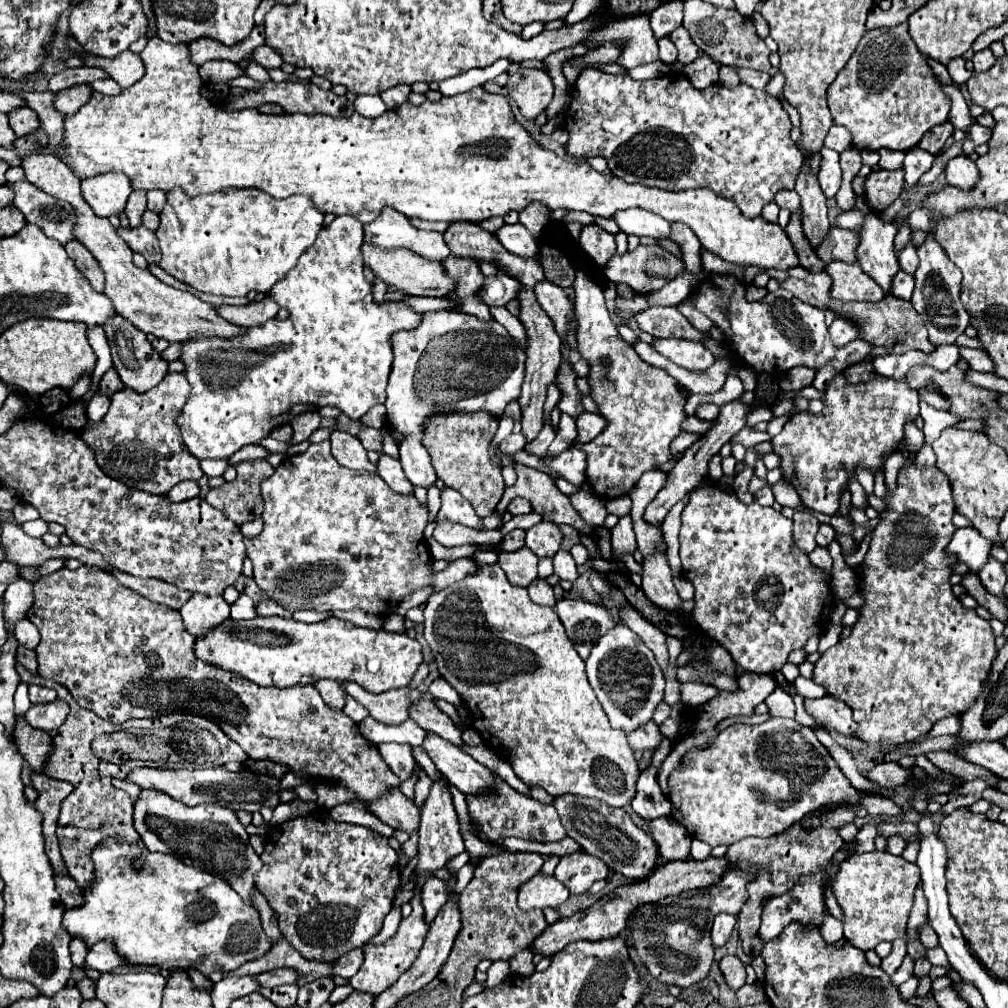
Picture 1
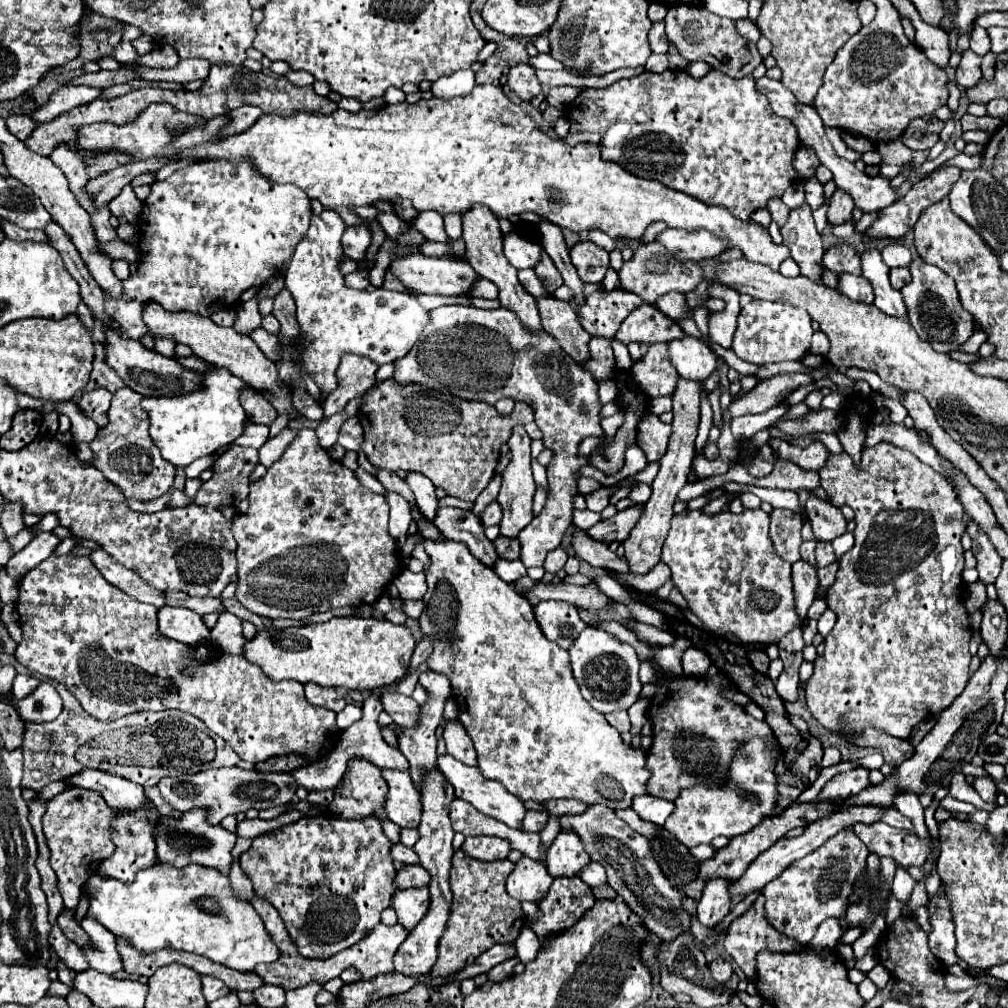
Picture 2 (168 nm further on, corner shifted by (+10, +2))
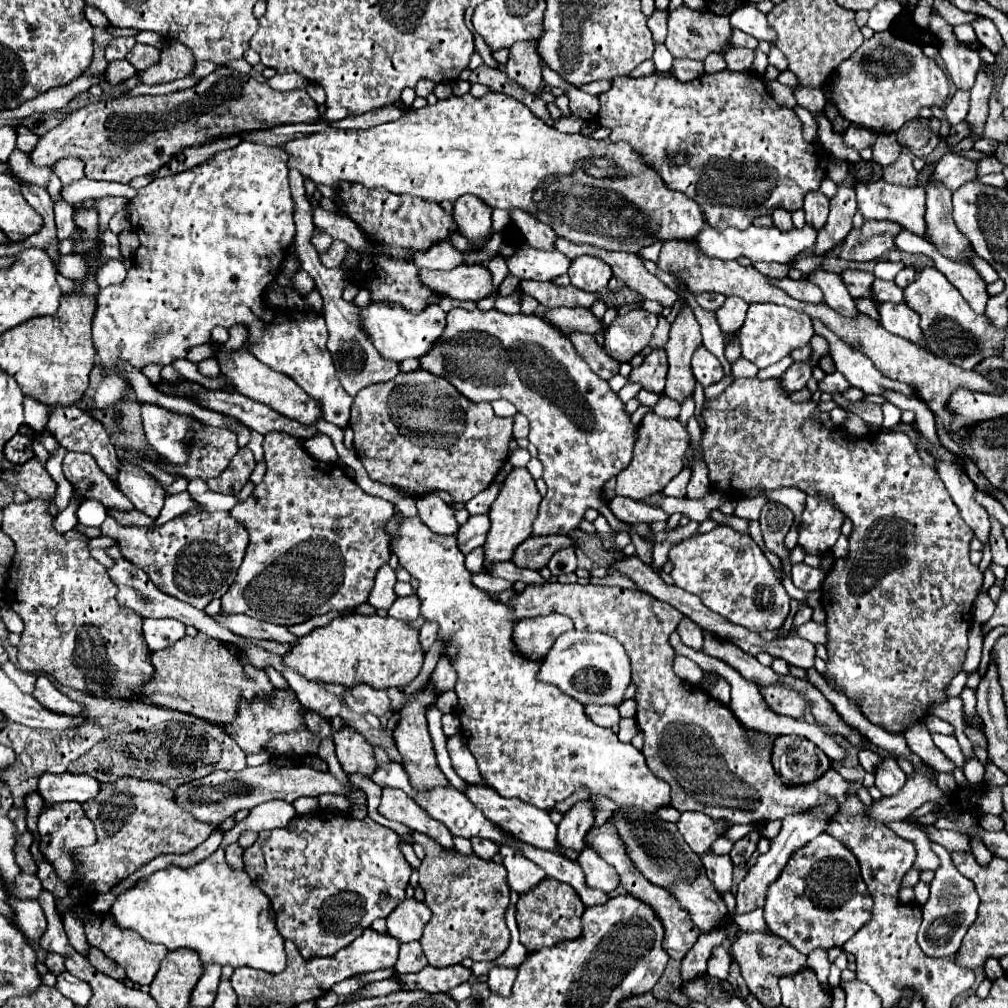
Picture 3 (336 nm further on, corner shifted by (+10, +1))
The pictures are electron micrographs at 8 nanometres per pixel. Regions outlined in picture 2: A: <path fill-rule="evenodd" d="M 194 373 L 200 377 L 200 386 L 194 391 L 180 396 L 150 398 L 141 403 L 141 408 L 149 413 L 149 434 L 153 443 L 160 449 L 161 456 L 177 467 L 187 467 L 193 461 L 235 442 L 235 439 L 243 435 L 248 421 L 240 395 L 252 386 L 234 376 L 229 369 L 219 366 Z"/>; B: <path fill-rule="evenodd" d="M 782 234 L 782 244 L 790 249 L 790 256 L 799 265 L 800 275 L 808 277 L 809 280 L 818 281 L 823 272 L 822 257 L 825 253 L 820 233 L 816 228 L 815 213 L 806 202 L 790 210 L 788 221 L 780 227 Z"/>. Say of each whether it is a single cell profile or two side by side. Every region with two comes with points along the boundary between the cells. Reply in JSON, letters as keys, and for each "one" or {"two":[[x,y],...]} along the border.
{"A":"one","B":"one"}

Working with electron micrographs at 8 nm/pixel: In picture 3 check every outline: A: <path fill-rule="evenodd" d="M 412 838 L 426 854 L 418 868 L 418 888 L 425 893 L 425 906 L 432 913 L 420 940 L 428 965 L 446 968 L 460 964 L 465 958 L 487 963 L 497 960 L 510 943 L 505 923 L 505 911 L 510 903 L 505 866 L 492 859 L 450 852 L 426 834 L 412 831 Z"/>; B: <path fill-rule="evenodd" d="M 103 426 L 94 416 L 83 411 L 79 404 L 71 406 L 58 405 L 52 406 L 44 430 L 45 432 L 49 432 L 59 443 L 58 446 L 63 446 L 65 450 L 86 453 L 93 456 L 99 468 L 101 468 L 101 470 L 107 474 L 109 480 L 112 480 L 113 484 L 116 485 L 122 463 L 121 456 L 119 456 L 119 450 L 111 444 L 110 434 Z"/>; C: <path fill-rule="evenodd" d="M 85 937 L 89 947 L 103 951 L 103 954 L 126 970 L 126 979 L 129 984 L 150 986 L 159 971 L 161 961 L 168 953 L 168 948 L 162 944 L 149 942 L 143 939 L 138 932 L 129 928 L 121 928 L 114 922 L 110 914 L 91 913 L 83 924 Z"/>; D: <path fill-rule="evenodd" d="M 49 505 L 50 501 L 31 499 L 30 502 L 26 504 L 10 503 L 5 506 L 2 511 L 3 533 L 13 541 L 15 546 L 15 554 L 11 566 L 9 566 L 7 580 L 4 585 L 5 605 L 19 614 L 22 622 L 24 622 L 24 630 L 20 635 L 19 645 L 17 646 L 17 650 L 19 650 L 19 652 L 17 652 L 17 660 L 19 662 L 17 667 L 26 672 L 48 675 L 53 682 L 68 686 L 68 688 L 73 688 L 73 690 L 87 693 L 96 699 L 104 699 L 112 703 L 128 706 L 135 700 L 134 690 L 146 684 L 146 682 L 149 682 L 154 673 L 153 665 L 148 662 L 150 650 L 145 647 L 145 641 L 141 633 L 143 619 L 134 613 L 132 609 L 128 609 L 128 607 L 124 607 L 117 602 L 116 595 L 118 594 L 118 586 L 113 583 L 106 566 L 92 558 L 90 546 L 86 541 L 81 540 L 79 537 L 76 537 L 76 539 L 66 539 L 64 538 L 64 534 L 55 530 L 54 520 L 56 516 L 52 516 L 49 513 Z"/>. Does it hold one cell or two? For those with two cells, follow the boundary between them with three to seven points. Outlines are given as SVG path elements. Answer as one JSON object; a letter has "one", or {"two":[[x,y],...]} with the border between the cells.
{"A":"one","B":"one","C":"one","D":"one"}

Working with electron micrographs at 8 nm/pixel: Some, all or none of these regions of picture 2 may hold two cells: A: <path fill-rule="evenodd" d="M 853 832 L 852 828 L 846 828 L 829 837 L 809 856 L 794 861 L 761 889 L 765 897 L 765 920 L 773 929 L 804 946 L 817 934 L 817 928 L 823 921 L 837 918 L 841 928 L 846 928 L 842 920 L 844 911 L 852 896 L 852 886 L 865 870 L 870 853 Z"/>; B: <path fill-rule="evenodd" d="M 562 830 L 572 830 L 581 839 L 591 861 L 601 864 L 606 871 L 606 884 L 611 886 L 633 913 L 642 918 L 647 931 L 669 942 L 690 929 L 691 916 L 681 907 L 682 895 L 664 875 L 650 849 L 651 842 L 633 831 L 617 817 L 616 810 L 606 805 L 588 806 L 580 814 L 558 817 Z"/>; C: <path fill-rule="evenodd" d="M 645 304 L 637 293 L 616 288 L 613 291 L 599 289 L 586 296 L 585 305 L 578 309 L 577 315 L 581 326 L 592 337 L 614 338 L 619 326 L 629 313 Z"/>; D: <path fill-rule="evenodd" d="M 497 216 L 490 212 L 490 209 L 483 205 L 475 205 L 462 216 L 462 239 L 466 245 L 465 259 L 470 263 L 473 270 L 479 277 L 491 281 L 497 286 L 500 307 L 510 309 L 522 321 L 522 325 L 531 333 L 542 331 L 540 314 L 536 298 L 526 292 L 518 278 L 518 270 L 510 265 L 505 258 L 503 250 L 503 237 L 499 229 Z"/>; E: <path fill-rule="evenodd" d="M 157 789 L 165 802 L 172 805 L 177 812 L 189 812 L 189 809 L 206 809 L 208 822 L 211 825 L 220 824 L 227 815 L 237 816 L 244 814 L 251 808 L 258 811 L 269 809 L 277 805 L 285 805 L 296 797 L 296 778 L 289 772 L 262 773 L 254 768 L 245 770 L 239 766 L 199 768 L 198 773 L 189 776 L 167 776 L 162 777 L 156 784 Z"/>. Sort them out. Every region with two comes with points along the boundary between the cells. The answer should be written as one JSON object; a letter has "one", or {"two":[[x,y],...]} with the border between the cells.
{"A":"one","B":"one","C":"one","D":"one","E":"one"}

